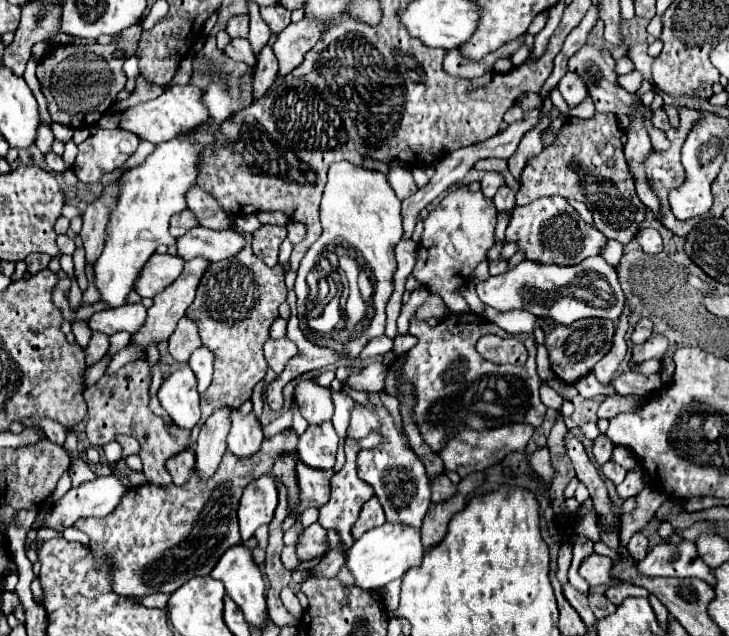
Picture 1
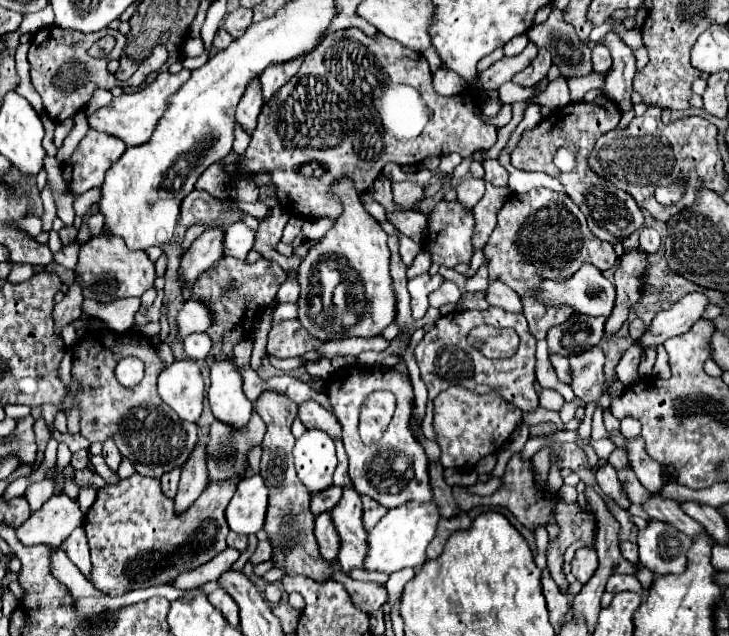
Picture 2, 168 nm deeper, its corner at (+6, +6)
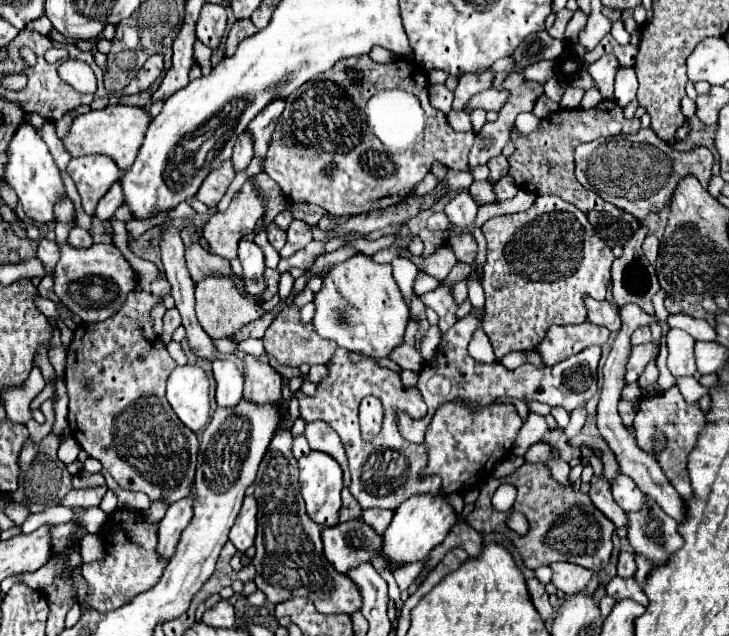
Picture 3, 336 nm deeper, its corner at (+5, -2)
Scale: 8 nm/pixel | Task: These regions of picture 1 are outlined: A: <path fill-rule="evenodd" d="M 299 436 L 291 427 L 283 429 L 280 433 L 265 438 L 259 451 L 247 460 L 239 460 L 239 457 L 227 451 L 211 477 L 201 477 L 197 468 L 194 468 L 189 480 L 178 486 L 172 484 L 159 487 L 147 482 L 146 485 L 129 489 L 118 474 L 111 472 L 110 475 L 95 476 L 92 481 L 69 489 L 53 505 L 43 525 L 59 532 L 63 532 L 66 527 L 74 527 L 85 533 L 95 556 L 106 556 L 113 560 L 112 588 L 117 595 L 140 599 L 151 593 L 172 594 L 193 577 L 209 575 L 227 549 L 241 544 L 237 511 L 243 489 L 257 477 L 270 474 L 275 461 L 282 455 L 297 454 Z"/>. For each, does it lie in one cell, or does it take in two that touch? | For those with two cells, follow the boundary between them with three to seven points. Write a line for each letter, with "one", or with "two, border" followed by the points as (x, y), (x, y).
A: two, border (130, 489), (105, 516), (81, 517), (73, 526)

